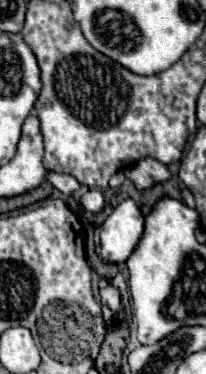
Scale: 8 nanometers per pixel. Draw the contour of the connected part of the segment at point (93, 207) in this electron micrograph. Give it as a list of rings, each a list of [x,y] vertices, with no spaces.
[[[88,190],[82,198],[80,198],[80,208],[84,212],[90,212],[90,214],[98,214],[104,206],[104,194],[98,192],[98,190]]]

